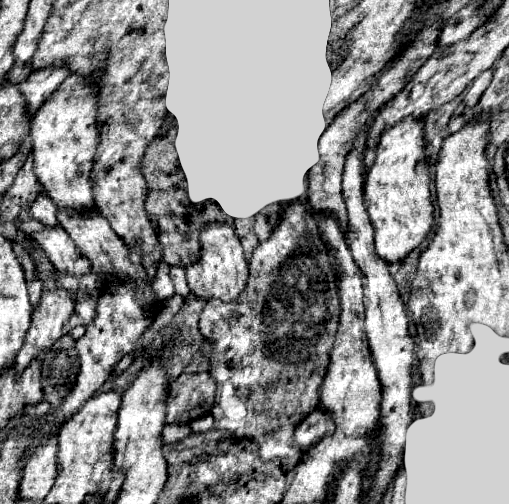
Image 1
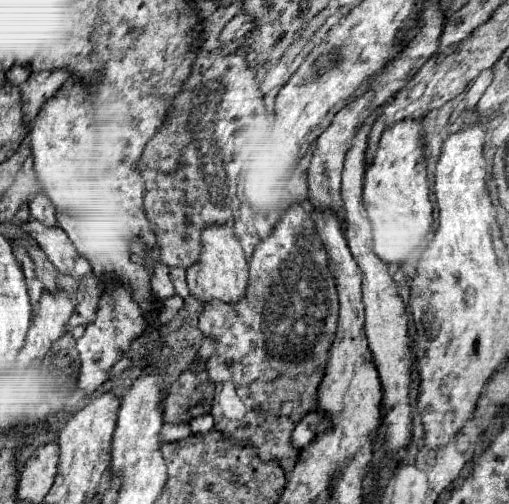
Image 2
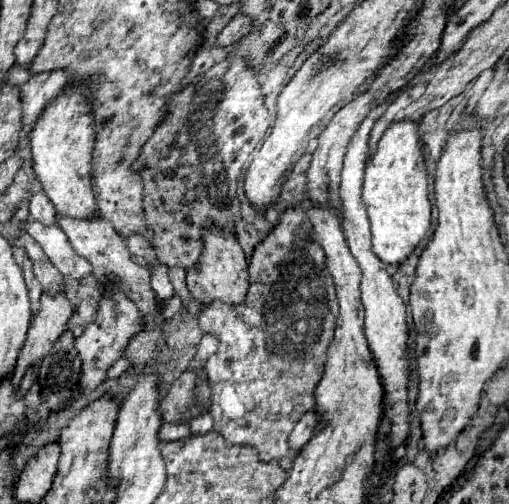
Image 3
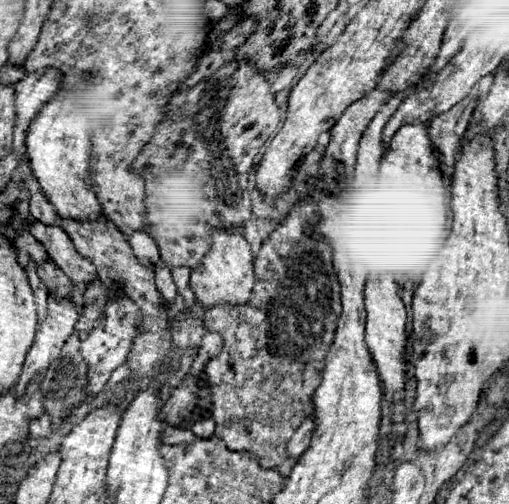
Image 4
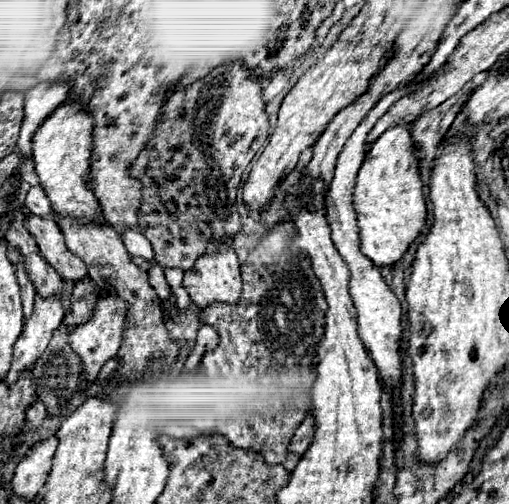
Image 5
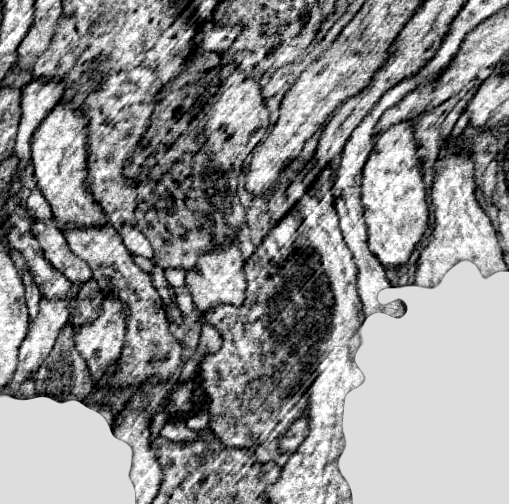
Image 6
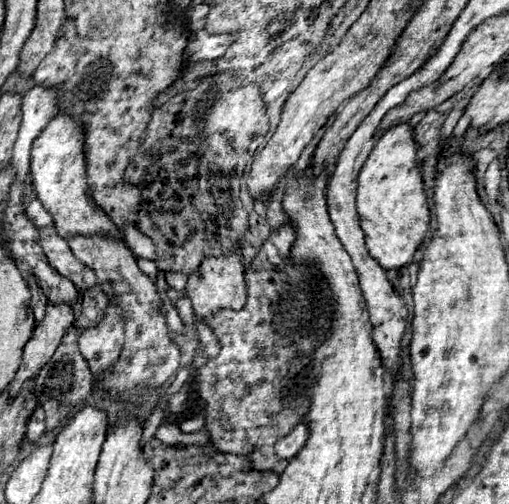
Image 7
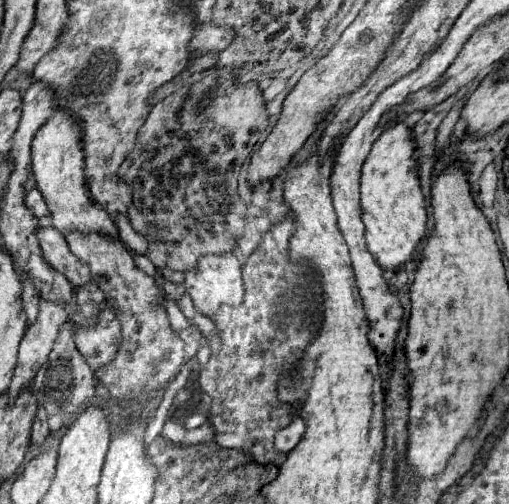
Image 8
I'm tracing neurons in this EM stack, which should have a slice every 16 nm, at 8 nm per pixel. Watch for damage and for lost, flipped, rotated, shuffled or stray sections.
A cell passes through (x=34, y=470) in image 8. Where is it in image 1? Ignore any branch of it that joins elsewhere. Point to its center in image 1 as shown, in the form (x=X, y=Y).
(x=39, y=475)

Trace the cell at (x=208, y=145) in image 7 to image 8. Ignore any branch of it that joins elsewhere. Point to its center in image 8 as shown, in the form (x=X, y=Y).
(x=183, y=175)

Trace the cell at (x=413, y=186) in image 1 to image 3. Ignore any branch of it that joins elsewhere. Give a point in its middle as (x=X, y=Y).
(x=396, y=195)

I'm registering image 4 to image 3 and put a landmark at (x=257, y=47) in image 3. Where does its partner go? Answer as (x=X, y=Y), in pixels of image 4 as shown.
(x=266, y=47)

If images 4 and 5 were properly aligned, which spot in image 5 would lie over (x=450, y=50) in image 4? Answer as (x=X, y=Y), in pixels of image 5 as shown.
(x=447, y=49)

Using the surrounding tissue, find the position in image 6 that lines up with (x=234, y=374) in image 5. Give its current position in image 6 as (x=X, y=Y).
(x=234, y=375)

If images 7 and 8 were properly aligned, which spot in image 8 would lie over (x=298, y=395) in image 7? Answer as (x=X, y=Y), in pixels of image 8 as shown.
(x=295, y=390)

